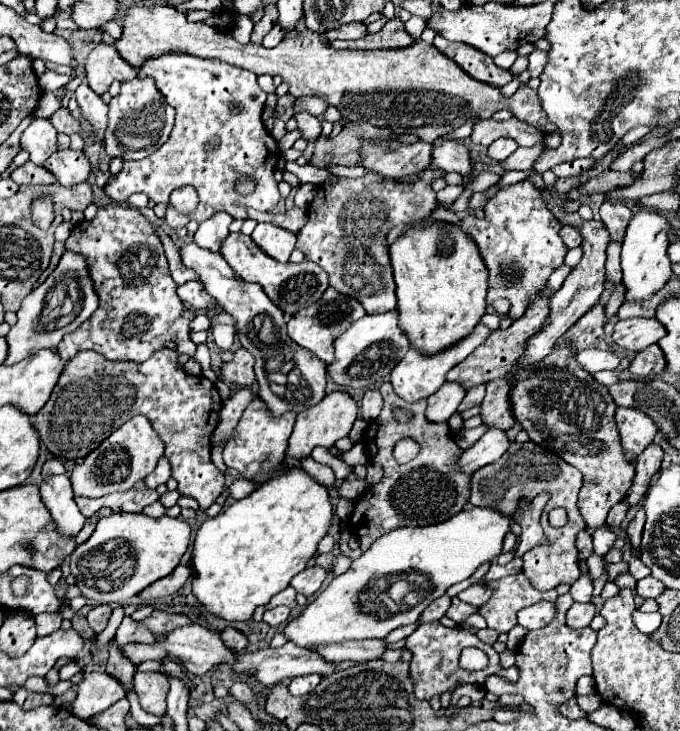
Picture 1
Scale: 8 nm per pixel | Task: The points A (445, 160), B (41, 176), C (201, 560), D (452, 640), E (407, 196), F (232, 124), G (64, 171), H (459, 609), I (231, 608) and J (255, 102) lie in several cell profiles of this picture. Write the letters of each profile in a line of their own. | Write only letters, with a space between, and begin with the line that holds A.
A
B
C I
D
E
F J
G
H

